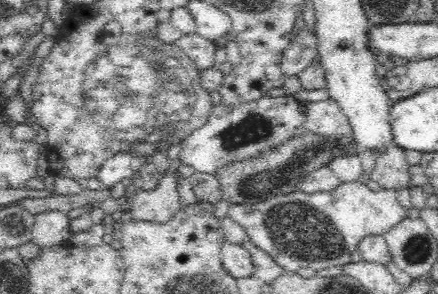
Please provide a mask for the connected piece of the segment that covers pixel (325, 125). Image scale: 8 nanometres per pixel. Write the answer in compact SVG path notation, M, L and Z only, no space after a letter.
M330 99L302 103L305 114L304 128L320 137L334 140L351 133L348 117L336 101Z

